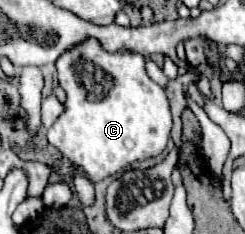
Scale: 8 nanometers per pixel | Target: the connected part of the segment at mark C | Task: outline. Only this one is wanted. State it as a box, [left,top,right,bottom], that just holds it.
[48,40,172,182]

